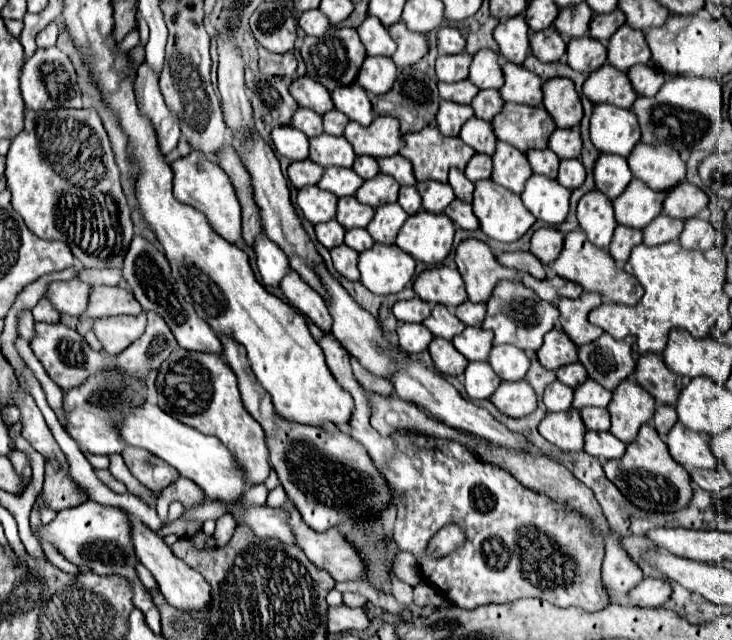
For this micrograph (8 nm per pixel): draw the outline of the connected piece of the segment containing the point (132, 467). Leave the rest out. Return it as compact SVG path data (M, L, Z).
M128 446L122 452L122 458L124 458L128 470L144 486L148 486L154 494L160 494L168 484L172 484L174 480L180 478L180 472L176 468L172 468L170 464L166 464L164 460L160 460L154 454L144 452L144 448Z

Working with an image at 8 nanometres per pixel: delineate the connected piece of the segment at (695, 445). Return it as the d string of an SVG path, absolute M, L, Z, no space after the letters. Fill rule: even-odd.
M676 422L666 436L666 444L672 458L688 472L690 468L716 468L716 456L710 450L710 436L704 432L690 432Z

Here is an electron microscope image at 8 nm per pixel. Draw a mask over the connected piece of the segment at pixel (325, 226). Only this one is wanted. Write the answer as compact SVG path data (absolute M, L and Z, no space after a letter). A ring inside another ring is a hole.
M328 220L328 222L322 222L318 226L314 226L316 230L316 238L320 244L324 244L328 250L332 250L334 246L340 246L344 244L344 228L336 222L336 220Z

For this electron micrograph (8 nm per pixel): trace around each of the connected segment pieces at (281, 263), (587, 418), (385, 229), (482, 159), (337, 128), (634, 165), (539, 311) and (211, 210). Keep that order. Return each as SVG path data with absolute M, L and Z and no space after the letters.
M264 234L258 236L254 252L256 252L256 258L258 258L258 268L260 268L260 274L262 274L262 282L266 286L280 286L282 278L290 270L288 256Z
M582 408L580 416L584 420L586 430L606 432L610 428L610 414L606 408Z
M384 204L376 208L376 214L372 222L366 226L370 236L380 244L394 244L398 230L402 228L402 222L408 218L408 214L400 208L400 204Z
M474 154L474 156L470 158L470 162L466 164L464 174L466 174L466 178L468 178L470 182L490 178L490 174L492 174L492 158L486 156L486 154Z
M330 110L324 116L324 132L332 134L332 136L342 136L346 124L348 124L348 116L342 114L340 110Z
M638 144L628 156L628 166L634 178L642 180L648 188L668 192L676 184L686 180L686 164L674 152L674 148L654 148L650 144Z
M502 280L496 284L488 300L488 312L482 328L494 332L494 344L512 344L520 350L538 350L542 346L544 334L554 328L556 318L558 308L540 300L538 294L526 288L520 280Z
M192 150L188 156L172 162L172 170L174 170L174 196L180 202L186 202L186 204L194 206L196 210L204 212L206 218L210 220L212 228L222 238L226 238L228 242L238 242L242 238L240 202L236 198L236 192L234 192L234 186L230 182L228 174L218 164L214 164L212 160L202 156L198 150Z

